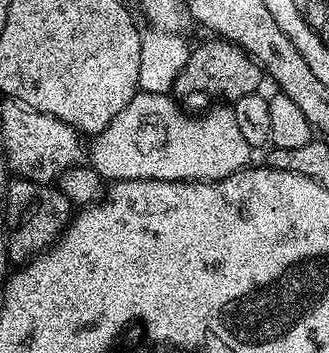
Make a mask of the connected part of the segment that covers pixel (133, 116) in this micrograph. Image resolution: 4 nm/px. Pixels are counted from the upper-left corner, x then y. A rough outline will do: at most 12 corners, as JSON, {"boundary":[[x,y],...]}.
{"boundary":[[139,91],[90,144],[106,181],[210,182],[253,150],[232,107]]}

